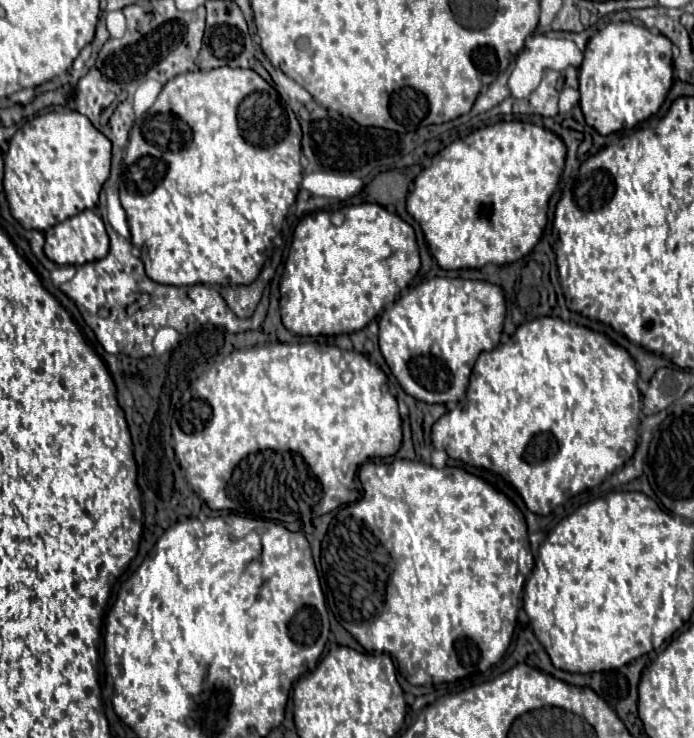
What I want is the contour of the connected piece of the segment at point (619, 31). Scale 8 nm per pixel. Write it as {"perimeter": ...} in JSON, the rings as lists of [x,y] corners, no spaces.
{"perimeter":[[[612,22],[584,50],[580,78],[580,108],[586,124],[598,134],[612,134],[654,116],[672,86],[672,44],[634,22]]]}

